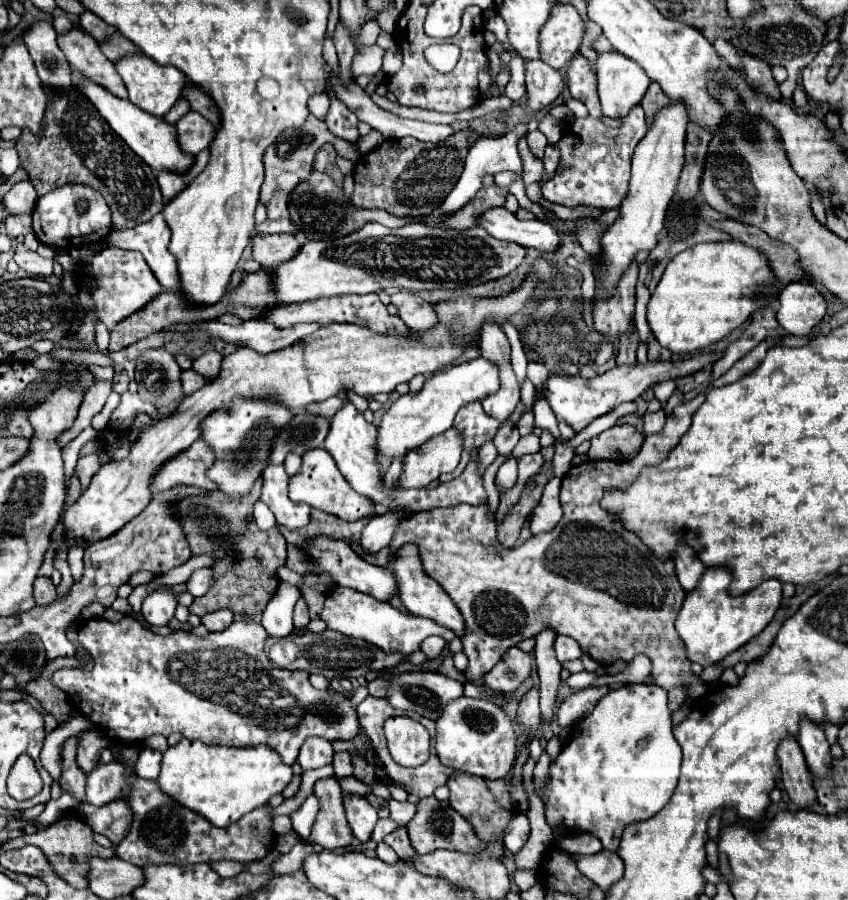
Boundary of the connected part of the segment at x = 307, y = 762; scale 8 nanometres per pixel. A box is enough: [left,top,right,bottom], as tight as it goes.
[297,738,333,770]

